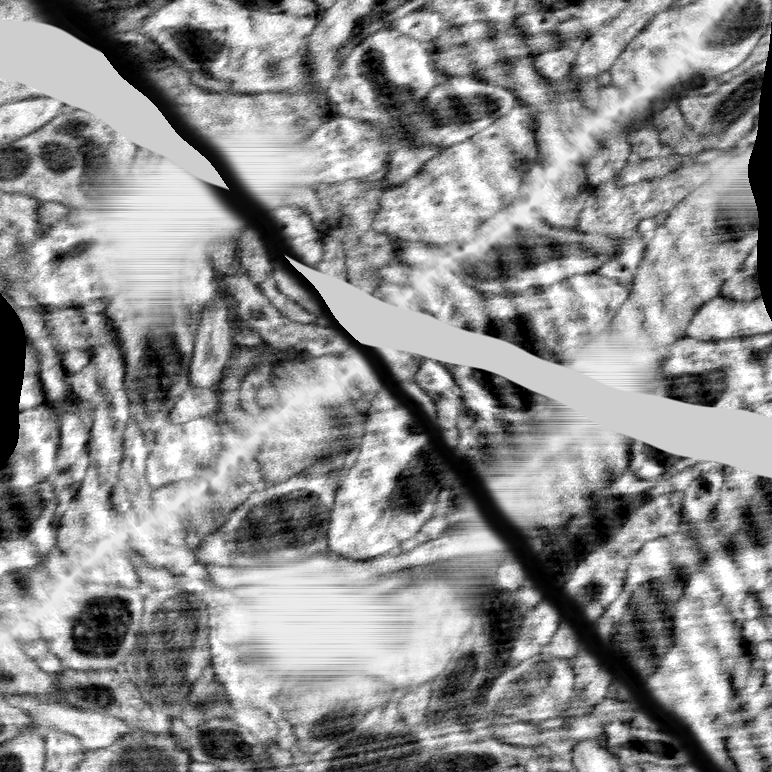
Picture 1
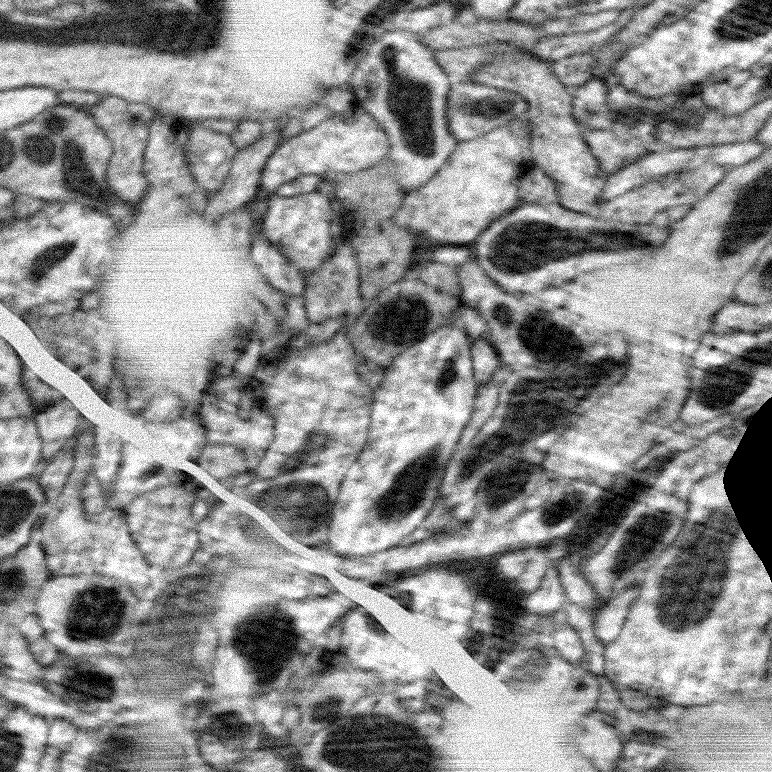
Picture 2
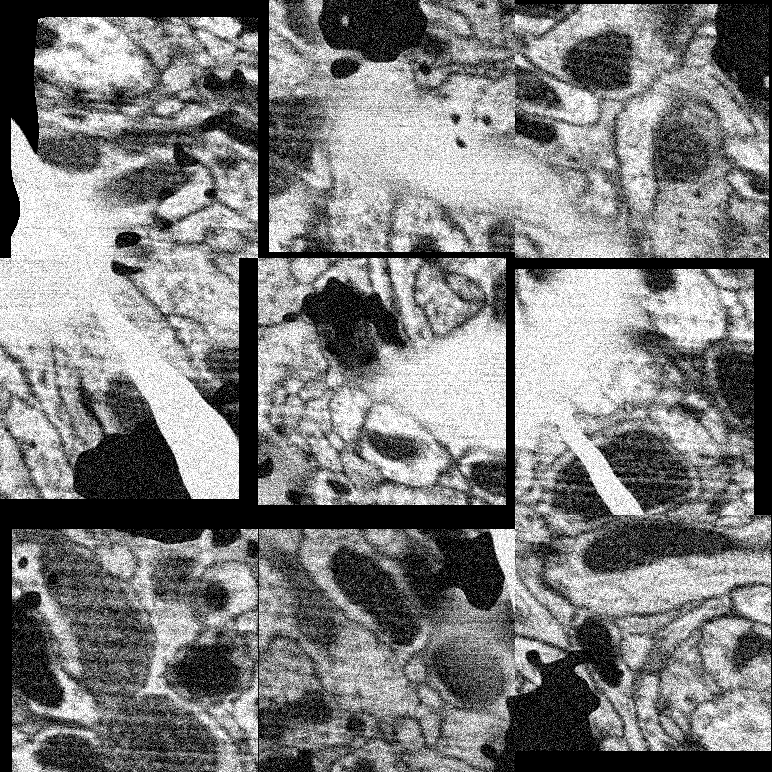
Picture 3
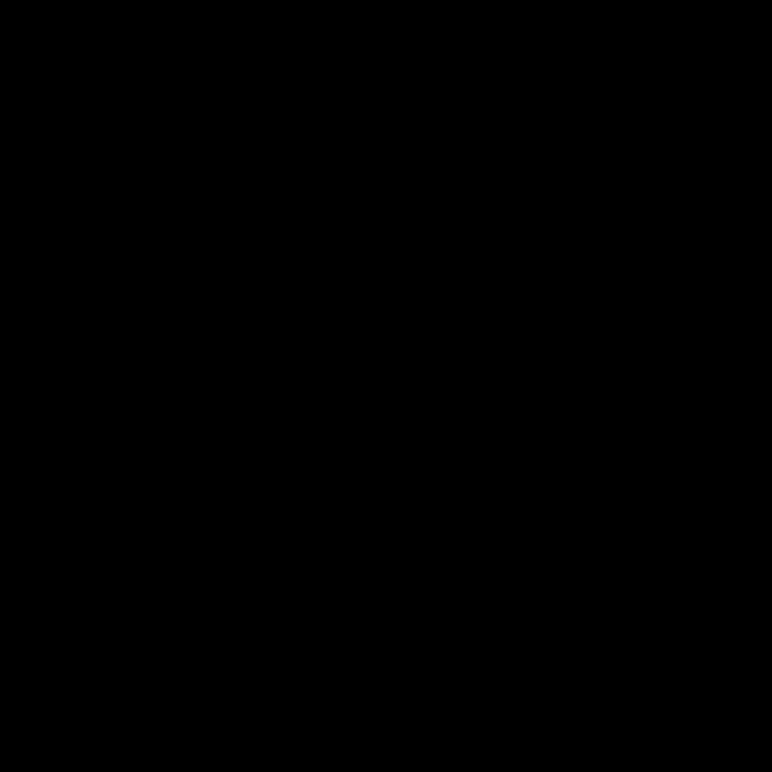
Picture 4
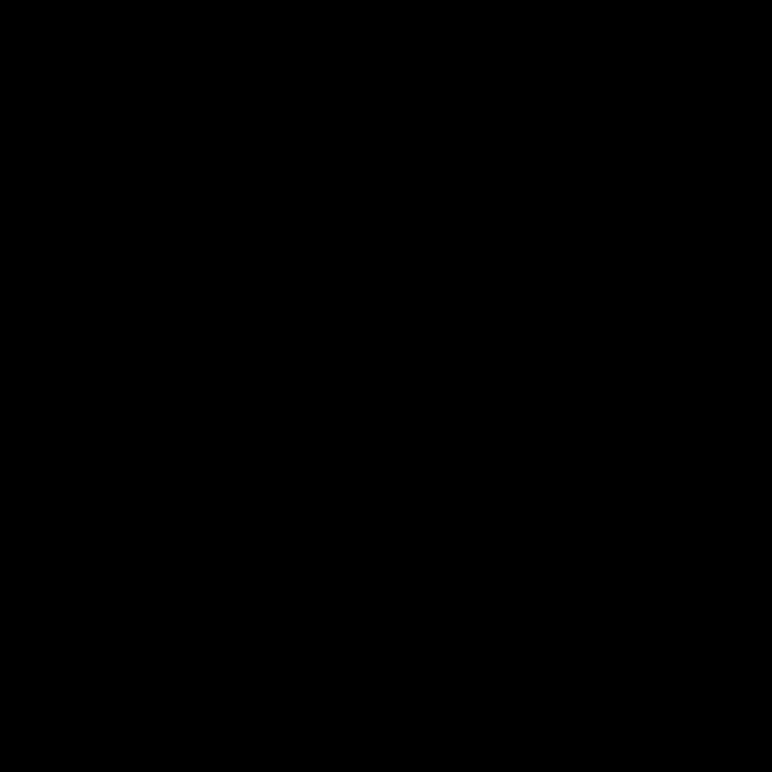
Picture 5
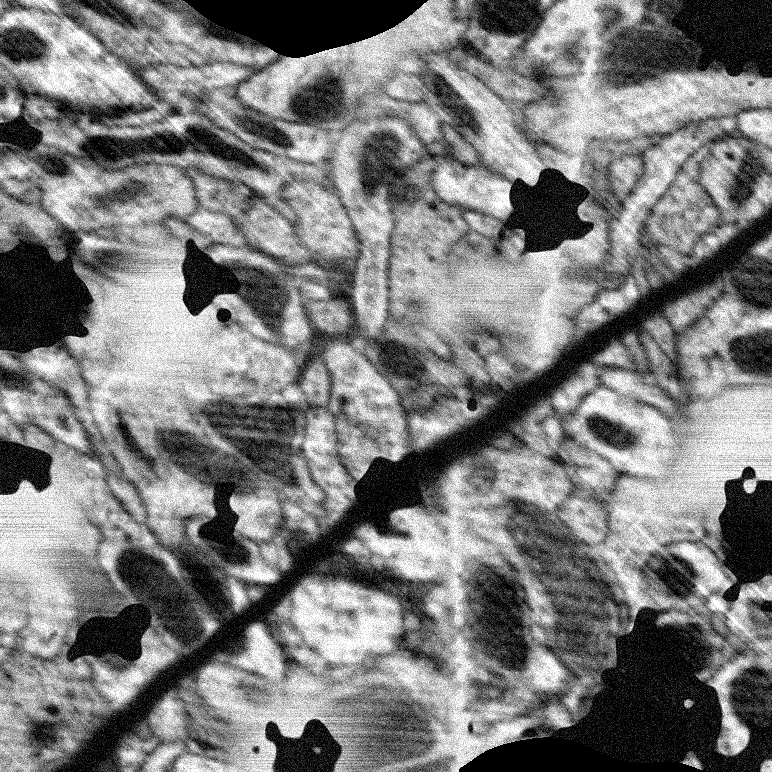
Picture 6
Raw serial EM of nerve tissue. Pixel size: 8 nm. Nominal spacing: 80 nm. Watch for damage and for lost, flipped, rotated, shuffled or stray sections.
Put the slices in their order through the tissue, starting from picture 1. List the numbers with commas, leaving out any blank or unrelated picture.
1, 2, 6, 3

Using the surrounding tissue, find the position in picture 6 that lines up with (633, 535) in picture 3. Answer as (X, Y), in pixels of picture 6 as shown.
(632, 47)

